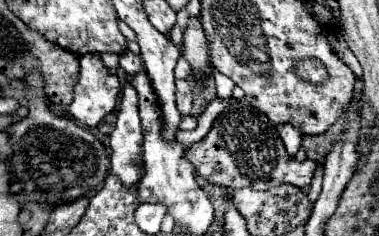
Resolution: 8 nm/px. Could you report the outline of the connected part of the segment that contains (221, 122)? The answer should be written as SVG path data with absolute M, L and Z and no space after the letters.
M238 102L236 106L226 108L216 120L208 136L196 144L192 144L184 158L196 168L196 174L208 182L216 182L218 186L242 188L250 186L254 190L268 190L280 184L294 184L300 188L308 188L312 176L316 172L316 162L304 160L296 162L290 156L282 156L282 140L276 134L276 128L264 114L252 110L250 104Z

